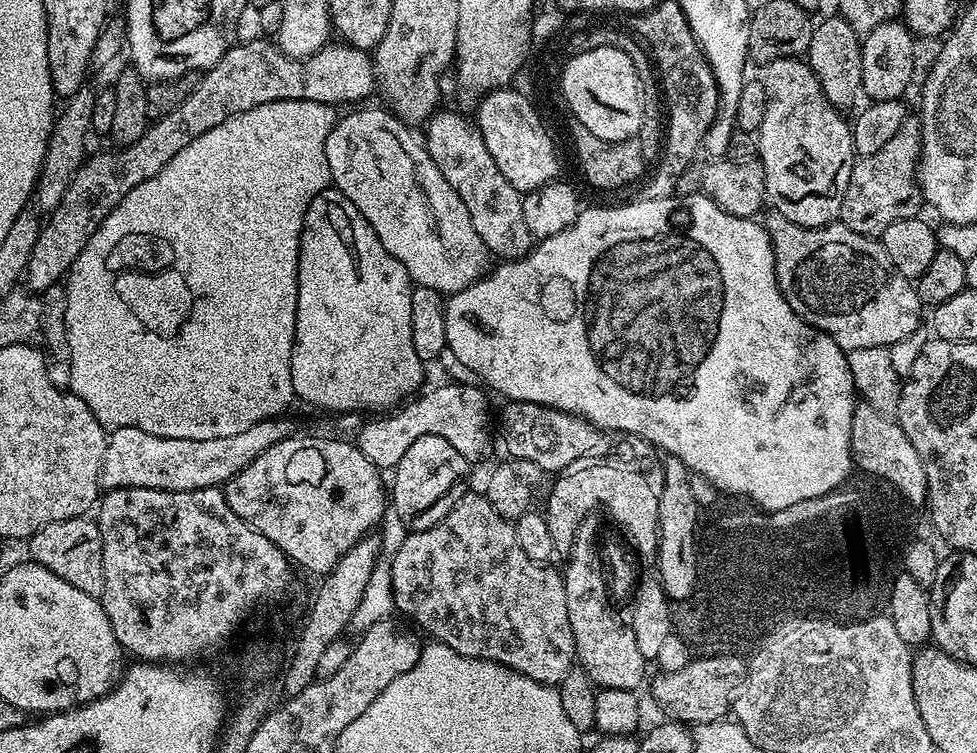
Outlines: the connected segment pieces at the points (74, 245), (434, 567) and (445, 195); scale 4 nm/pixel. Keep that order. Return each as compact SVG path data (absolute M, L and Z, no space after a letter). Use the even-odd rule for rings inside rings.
M268 38L245 44L233 43L228 52L222 54L220 61L201 75L198 90L194 90L194 94L190 94L190 98L186 98L182 106L170 110L170 114L155 117L149 123L146 134L138 138L138 142L113 147L111 149L113 152L96 152L93 156L91 153L81 164L80 169L73 174L66 194L62 194L62 202L58 202L58 206L53 208L47 219L43 221L40 237L34 242L34 250L30 250L30 262L26 273L27 287L37 294L57 287L67 277L78 254L82 254L82 246L90 242L98 226L102 226L102 222L114 211L118 202L122 202L122 198L126 198L126 194L130 194L134 186L142 186L146 178L154 178L154 174L158 174L158 170L162 170L162 166L166 166L166 162L170 162L170 158L174 158L178 150L190 146L194 138L202 138L206 130L214 130L214 126L226 122L226 118L234 118L246 110L254 110L258 106L266 106L266 102L279 100L305 100L333 106L352 103L355 105L357 102L367 101L364 99L374 92L373 57L367 51L354 48L345 42L337 43L330 42L322 50L301 60L290 58Z
M469 490L460 499L458 506L454 506L454 510L450 510L450 514L446 514L446 518L442 518L442 522L421 532L409 531L398 550L391 553L390 563L392 566L392 602L395 611L397 613L405 612L409 616L407 619L421 633L429 632L432 635L429 637L435 643L450 646L450 650L458 650L458 654L463 656L479 660L493 660L504 664L510 670L518 670L518 674L526 674L526 678L534 678L536 682L553 686L559 685L560 680L566 678L568 671L577 663L574 630L570 628L570 613L566 610L566 586L563 575L557 569L555 572L554 569L548 568L552 566L547 563L532 560L530 554L526 554L526 550L522 550L522 545L518 542L515 523L502 518L502 514L498 514L498 510L494 510L494 506L490 506L487 495L480 493L479 496L475 490Z
M368 106L357 107L352 110L357 112L349 116L341 115L326 138L326 162L330 166L332 184L358 206L374 234L378 234L382 246L406 266L413 285L430 286L430 290L438 290L441 294L466 290L490 268L488 247L478 238L474 222L470 222L470 210L466 210L454 186L442 178L442 170L438 170L421 137L415 136L409 125L393 116L387 107L364 107Z

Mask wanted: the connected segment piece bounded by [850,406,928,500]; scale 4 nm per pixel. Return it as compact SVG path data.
M869 406L857 407L852 415L851 442L856 446L856 455L860 463L872 471L883 473L896 482L914 500L923 496L928 498L926 470L922 466L922 458L918 458L918 450L910 446L910 438L900 429L899 423L891 416L884 416Z

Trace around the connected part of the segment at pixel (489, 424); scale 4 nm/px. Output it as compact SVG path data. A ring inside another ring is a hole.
M444 384L441 388L430 389L428 393L425 391L409 399L403 406L397 407L391 414L368 418L372 420L365 419L354 433L354 443L362 450L362 454L366 454L366 458L370 458L370 462L374 462L376 468L395 470L398 462L402 462L402 454L406 454L406 450L410 450L410 445L418 442L418 438L441 436L446 438L446 442L450 442L450 446L454 446L454 450L458 450L458 454L462 454L462 458L466 458L469 464L479 465L479 460L484 460L491 454L492 432L494 436L494 416L493 413L492 416L488 413L488 400L484 397L485 389L480 388L475 388L472 384Z

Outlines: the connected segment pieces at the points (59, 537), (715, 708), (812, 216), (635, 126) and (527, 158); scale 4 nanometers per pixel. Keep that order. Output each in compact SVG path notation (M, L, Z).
M87 515L66 518L62 522L50 522L50 526L42 526L27 541L28 552L35 563L46 566L50 574L58 574L62 582L70 582L70 586L82 590L82 594L90 594L99 598L106 590L106 573L102 567L102 534L99 523Z
M700 656L689 664L664 672L652 680L652 696L667 719L689 726L725 719L744 679L746 664L740 656Z
M803 59L771 60L762 72L766 114L756 136L756 150L766 170L767 203L798 226L821 228L839 221L852 161L857 159L851 123L827 100L819 78Z
M602 47L568 56L564 68L560 69L558 92L564 95L572 111L571 119L586 126L590 134L598 134L598 138L610 142L639 137L646 119L642 89L634 62L622 50Z
M512 86L499 88L481 96L474 123L486 142L486 150L490 150L498 170L502 170L502 175L506 177L506 182L523 194L557 179L560 160L556 157L556 144L543 118L531 104L532 100L523 91L515 92L514 89Z

